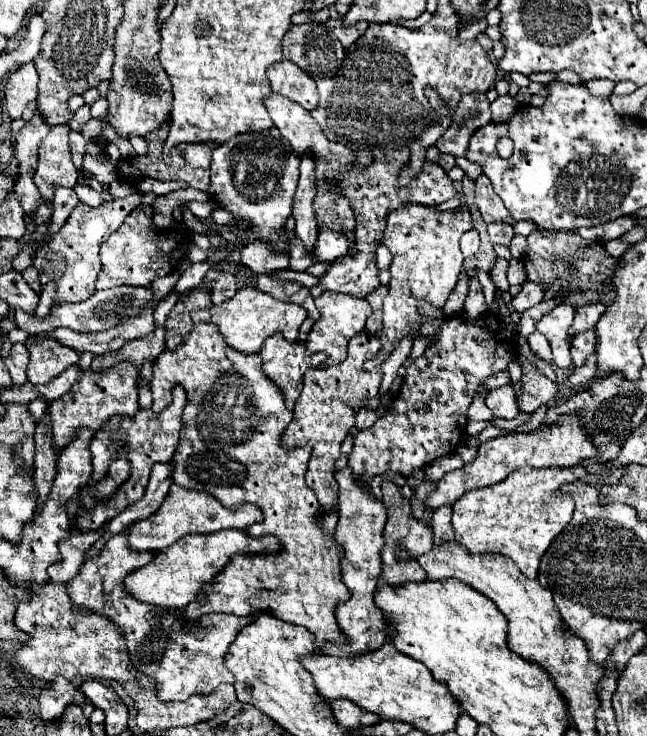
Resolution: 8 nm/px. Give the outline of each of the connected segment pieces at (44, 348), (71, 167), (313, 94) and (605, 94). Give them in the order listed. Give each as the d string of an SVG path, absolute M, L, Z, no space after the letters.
M41 342L29 346L31 362L27 366L27 378L31 384L49 384L65 368L79 362L79 354L59 342Z
M53 126L39 146L39 160L33 182L37 184L47 206L53 204L53 192L59 186L73 186L77 182L77 168L69 154L67 140L69 126Z
M281 60L277 66L269 66L267 78L273 92L291 98L309 112L317 108L319 94L315 82L303 70L297 70L297 66L293 66L291 62Z
M593 80L593 82L585 82L585 86L589 88L591 94L601 96L601 98L609 98L613 92L613 82L605 82L605 80Z

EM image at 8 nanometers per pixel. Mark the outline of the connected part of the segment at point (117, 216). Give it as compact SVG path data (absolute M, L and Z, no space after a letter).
M133 194L127 198L115 198L111 202L103 202L97 208L91 208L83 202L75 206L69 220L61 226L61 230L53 236L53 240L35 254L33 266L39 270L41 278L41 294L35 318L39 320L47 318L51 308L61 302L83 302L93 296L95 280L101 270L101 258L99 258L101 242L107 240L123 224L127 214L135 210L139 202L141 202L139 194Z

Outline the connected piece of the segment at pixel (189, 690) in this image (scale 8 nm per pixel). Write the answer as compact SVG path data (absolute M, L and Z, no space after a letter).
M125 532L119 536L113 536L107 540L105 548L101 550L99 556L85 560L79 574L67 582L67 592L71 598L71 606L77 610L85 610L85 612L93 612L93 614L101 614L105 618L109 618L121 632L123 640L127 642L127 650L129 650L129 658L133 660L133 666L143 672L145 676L155 680L155 696L161 702L173 702L173 700L187 700L189 696L195 694L211 694L219 684L233 684L233 674L229 674L229 670L225 670L223 664L223 656L227 654L229 644L233 642L233 638L237 636L237 632L249 624L253 618L245 616L233 616L233 614L207 614L205 618L201 618L199 626L189 630L187 634L183 634L181 628L181 614L179 612L163 612L157 606L151 604L143 604L135 598L131 598L125 590L123 590L123 578L133 570L133 568L141 568L145 564L149 564L153 558L153 554L133 554L133 550L129 550L125 546Z

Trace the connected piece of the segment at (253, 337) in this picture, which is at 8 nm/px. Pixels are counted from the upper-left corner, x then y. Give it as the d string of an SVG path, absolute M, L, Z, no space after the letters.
M251 286L237 290L237 294L229 300L225 300L219 306L209 306L205 310L193 310L191 314L195 324L217 324L223 340L227 346L241 354L257 354L263 346L263 342L271 336L281 332L287 342L297 342L299 326L307 318L305 310L297 304L277 302L277 298L269 298L269 294L261 294L261 290L253 290Z

